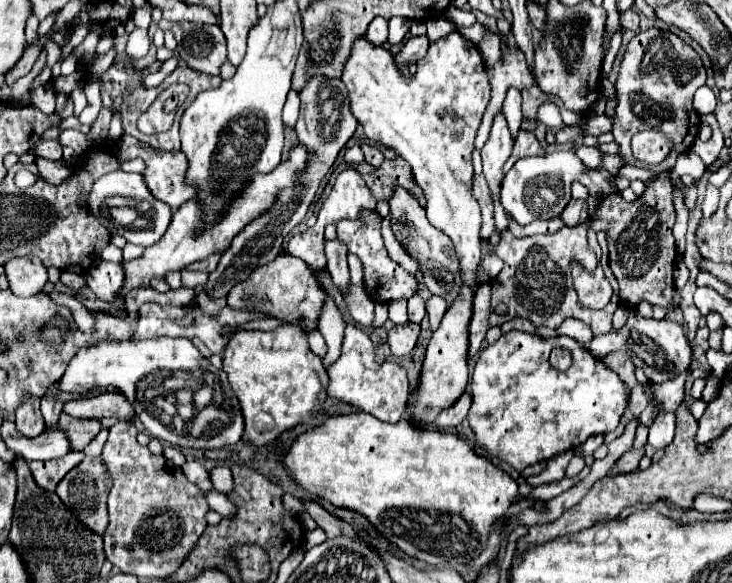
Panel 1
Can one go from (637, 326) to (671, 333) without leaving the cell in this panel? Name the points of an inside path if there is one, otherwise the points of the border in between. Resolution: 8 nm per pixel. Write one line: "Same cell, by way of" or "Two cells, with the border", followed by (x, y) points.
Same cell, by way of (657, 328)

